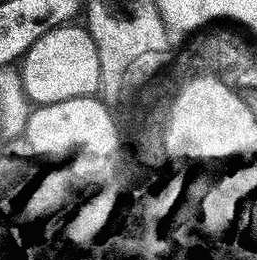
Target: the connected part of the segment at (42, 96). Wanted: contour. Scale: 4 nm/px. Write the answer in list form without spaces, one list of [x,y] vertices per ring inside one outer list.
[[[81,24],[57,25],[28,47],[20,62],[20,76],[27,102],[34,104],[35,101],[38,107],[58,107],[64,101],[97,94],[100,89],[100,55],[96,55],[96,43],[92,43],[92,35]]]

